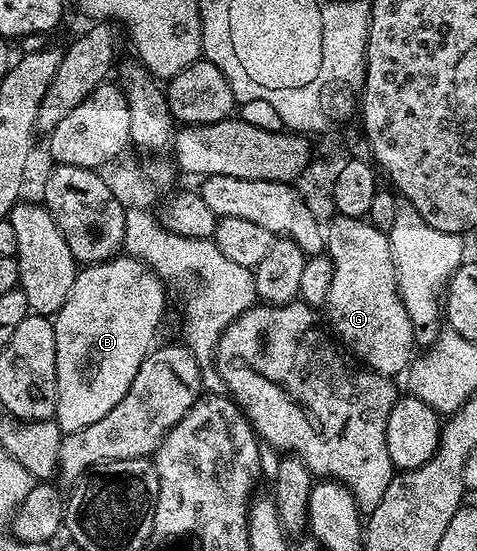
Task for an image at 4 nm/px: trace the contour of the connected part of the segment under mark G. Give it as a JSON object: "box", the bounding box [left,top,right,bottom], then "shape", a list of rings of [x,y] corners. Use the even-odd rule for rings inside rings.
{"box":[324,214,416,377],"shape":[[[335,214],[333,220],[324,229],[324,249],[333,261],[332,286],[324,308],[328,313],[328,322],[335,338],[341,341],[360,359],[369,370],[387,377],[398,377],[408,369],[416,348],[416,332],[411,318],[404,309],[399,297],[398,278],[395,262],[392,261],[390,238],[387,232],[376,229],[369,220],[344,217]]]}

